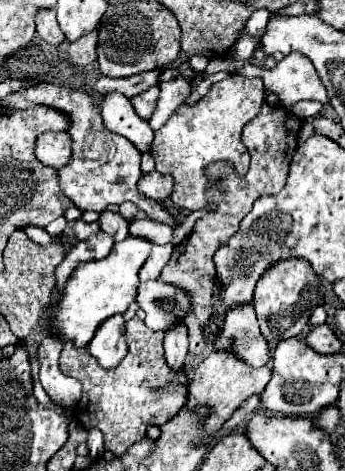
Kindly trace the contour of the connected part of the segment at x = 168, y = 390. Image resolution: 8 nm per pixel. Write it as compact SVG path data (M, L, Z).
M142 319L126 321L128 355L116 369L98 367L96 359L84 349L64 345L60 355L60 371L76 377L82 383L82 397L74 407L78 421L88 427L98 427L104 433L104 447L114 455L122 455L130 445L138 443L150 425L162 425L172 419L186 403L188 385L184 375L176 375L164 359L162 333L150 331Z

